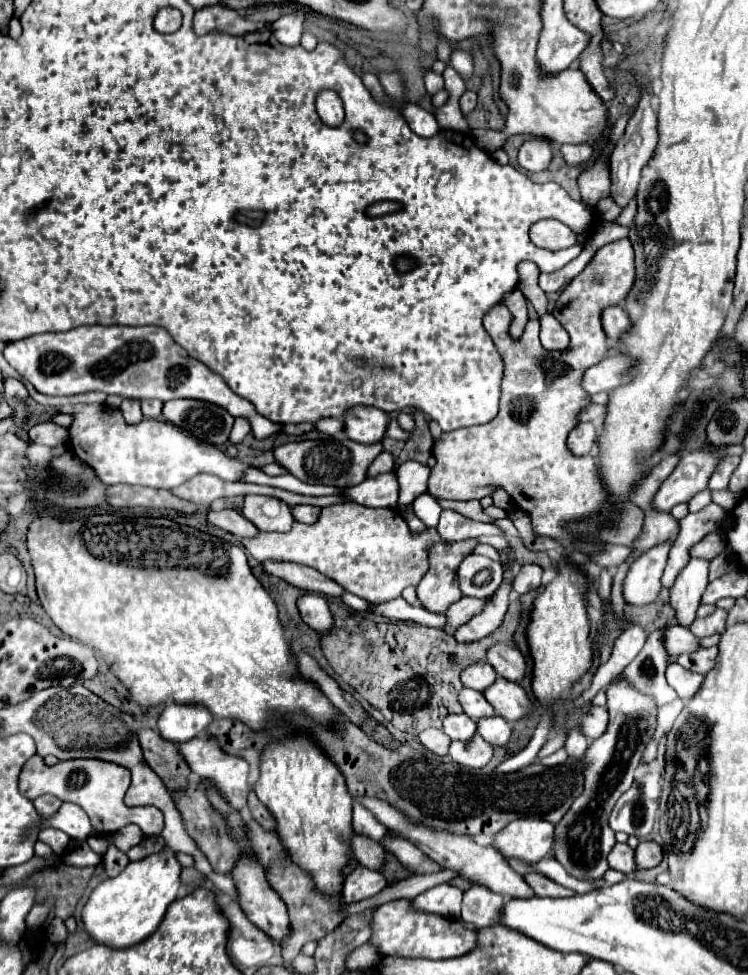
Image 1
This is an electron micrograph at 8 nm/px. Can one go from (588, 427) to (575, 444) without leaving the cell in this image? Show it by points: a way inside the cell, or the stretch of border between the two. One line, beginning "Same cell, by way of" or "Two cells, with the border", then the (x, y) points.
Same cell, by way of (585, 438)

